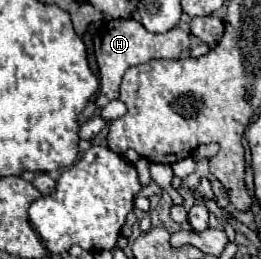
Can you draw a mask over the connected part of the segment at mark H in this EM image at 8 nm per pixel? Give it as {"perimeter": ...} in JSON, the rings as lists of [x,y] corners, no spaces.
{"perimeter":[[[133,18],[107,22],[101,28],[99,36],[95,38],[95,56],[97,56],[97,64],[99,64],[99,78],[101,78],[99,96],[95,100],[97,106],[103,108],[111,100],[119,98],[119,84],[121,84],[121,78],[127,68],[149,62],[153,58],[173,60],[173,58],[179,58],[183,54],[183,50],[187,50],[187,48],[189,48],[189,34],[177,26],[165,34],[151,34],[143,28],[141,22],[137,22]]]}

